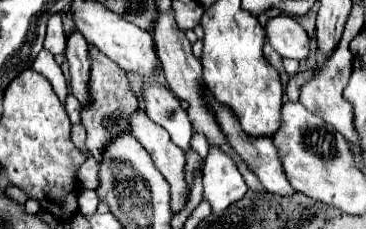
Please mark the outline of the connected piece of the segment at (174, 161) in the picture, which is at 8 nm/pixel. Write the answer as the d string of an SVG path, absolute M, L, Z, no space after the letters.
M137 109L133 117L129 117L129 129L137 141L149 151L153 157L153 163L157 165L157 171L165 177L165 181L171 185L171 207L173 213L181 211L187 203L187 183L183 179L183 167L185 167L185 155L183 151L173 145L169 133L161 129L157 123L153 123L143 109Z

